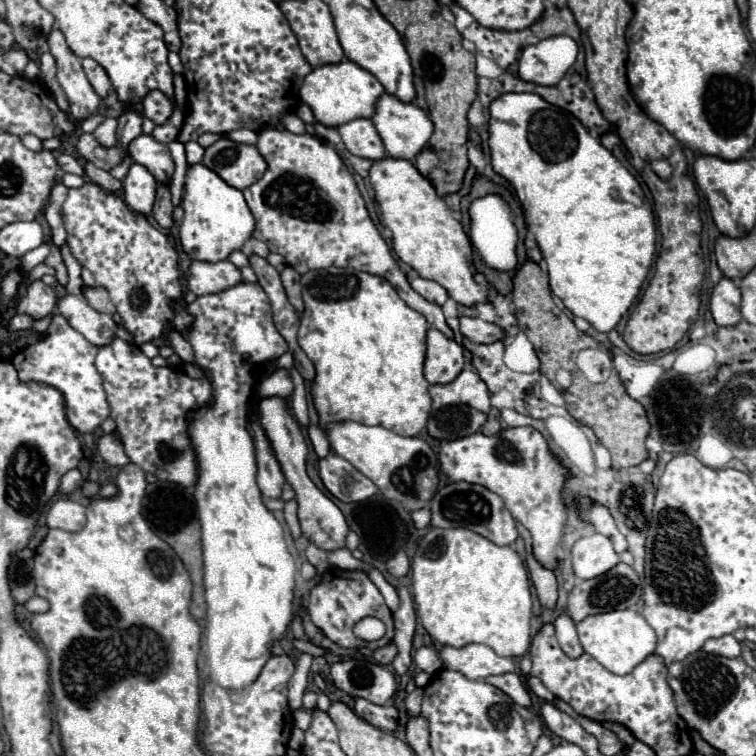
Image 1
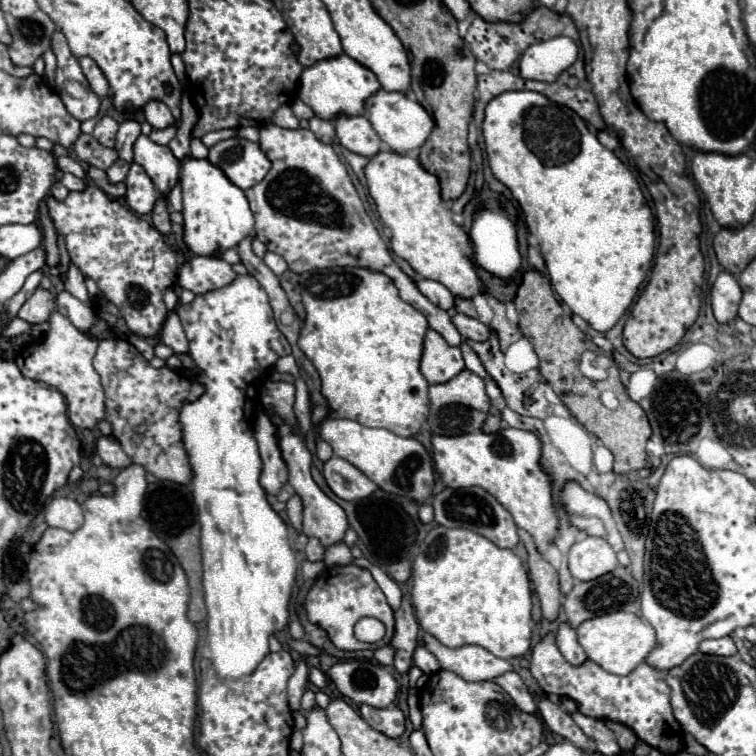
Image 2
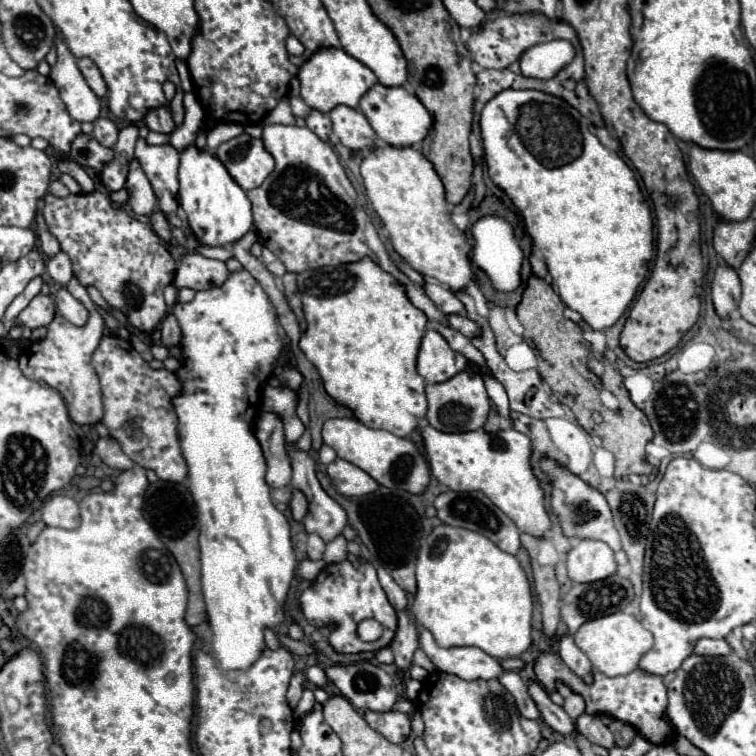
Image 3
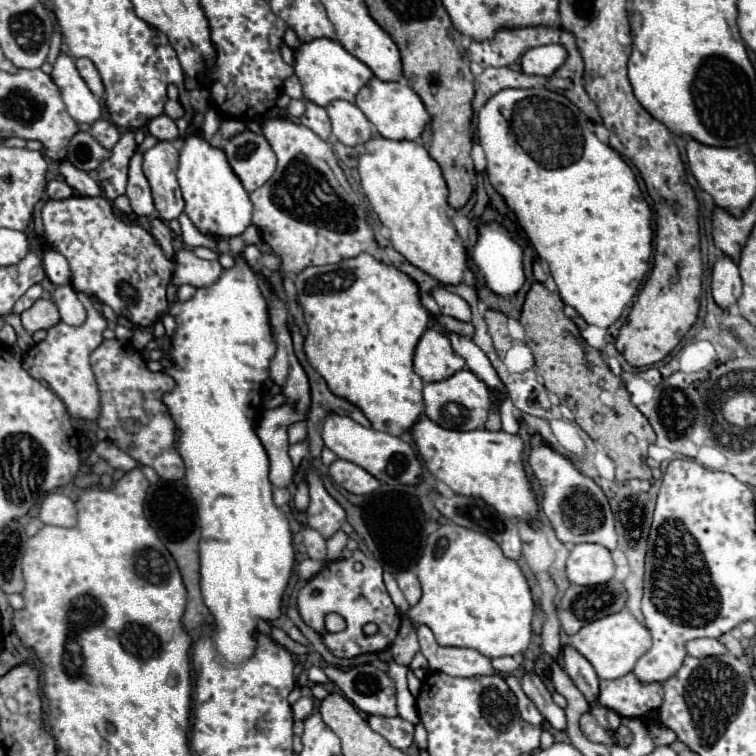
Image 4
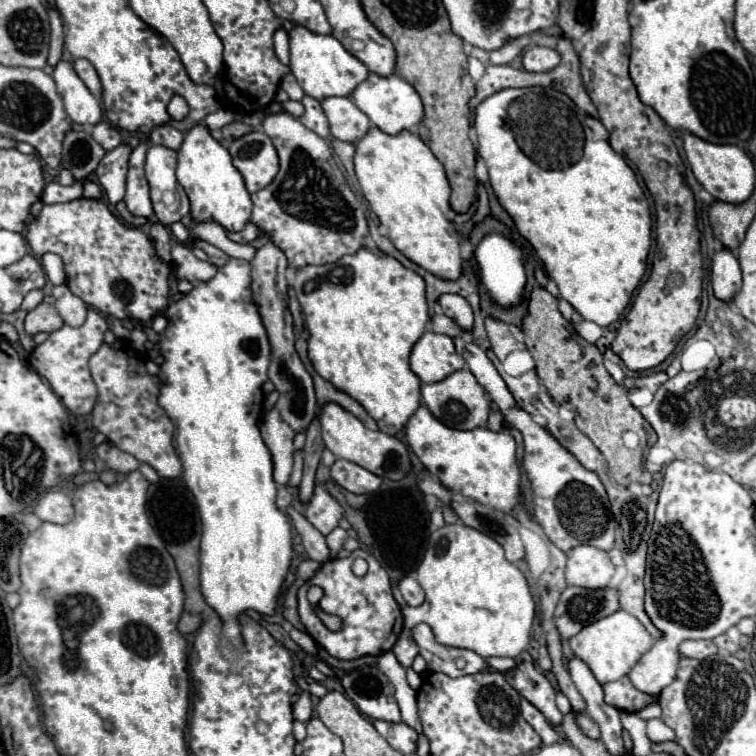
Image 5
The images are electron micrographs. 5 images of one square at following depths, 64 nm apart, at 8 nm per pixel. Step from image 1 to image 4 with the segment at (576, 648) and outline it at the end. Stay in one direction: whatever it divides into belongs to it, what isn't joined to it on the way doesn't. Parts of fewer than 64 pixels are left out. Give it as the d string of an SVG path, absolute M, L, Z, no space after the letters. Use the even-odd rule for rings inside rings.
M570 644L562 648L562 662L564 662L564 670L568 672L568 676L576 684L576 688L586 696L586 700L590 700L590 702L596 700L598 676L594 672L592 664L580 652L576 652L576 648L572 648Z

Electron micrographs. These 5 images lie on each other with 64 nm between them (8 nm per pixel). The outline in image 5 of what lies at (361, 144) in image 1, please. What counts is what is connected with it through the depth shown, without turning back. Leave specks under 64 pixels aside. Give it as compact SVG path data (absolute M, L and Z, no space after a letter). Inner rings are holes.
M326 98L322 108L330 122L330 132L342 142L354 144L370 130L368 116L350 98Z

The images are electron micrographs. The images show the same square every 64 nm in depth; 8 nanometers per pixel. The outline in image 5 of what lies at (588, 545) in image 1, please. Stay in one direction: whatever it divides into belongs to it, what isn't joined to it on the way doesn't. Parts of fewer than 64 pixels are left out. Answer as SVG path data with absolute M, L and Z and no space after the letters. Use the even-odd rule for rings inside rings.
M576 546L568 552L566 582L582 588L606 588L614 576L608 552L592 546Z

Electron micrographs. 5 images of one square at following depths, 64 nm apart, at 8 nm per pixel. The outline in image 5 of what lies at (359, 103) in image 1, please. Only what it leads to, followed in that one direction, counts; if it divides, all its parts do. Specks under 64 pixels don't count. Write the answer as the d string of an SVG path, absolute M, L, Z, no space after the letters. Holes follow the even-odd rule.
M296 26L290 32L290 68L304 94L316 98L318 102L330 96L350 96L370 74L370 70L356 60L334 36L314 34L302 26Z

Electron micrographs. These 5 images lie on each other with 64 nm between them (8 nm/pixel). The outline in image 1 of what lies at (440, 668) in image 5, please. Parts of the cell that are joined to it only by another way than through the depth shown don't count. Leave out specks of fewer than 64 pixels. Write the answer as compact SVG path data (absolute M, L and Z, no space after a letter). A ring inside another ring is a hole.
M468 644L464 648L444 646L440 652L448 670L462 672L470 680L486 678L492 674L516 672L516 664L512 658L498 656L486 644Z

